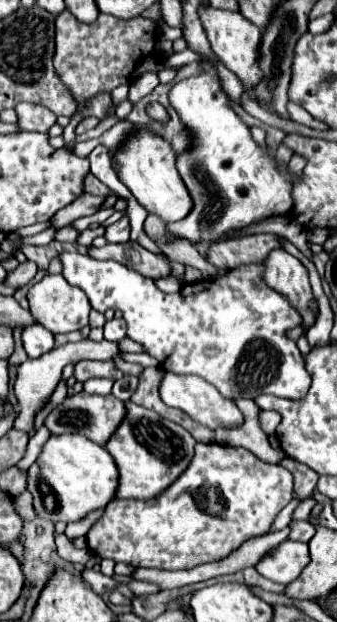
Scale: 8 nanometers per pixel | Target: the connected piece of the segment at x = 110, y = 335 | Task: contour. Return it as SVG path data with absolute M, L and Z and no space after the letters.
M111 319L105 323L105 339L107 341L119 341L125 337L125 321L123 319Z

